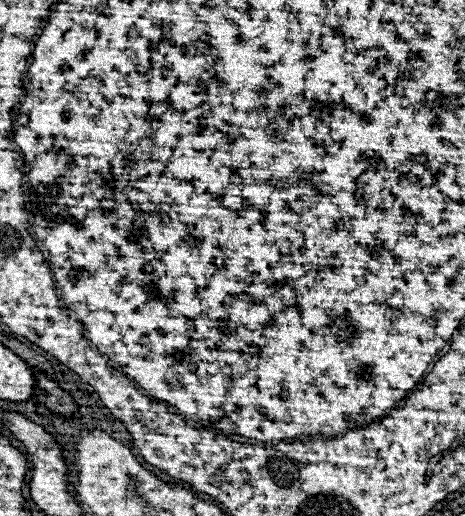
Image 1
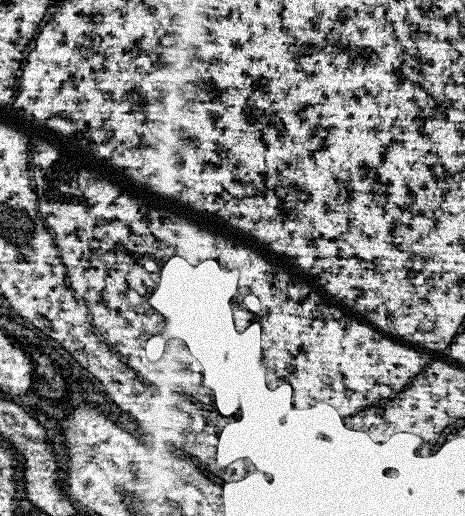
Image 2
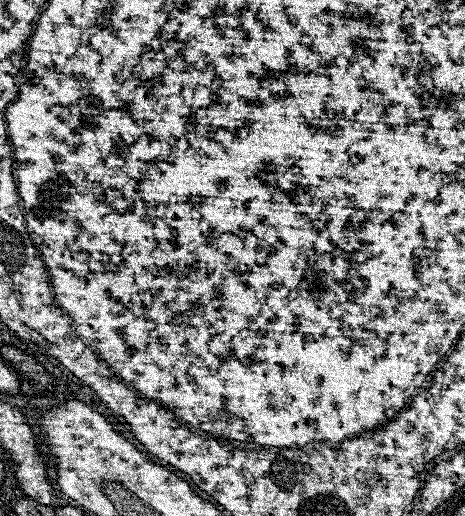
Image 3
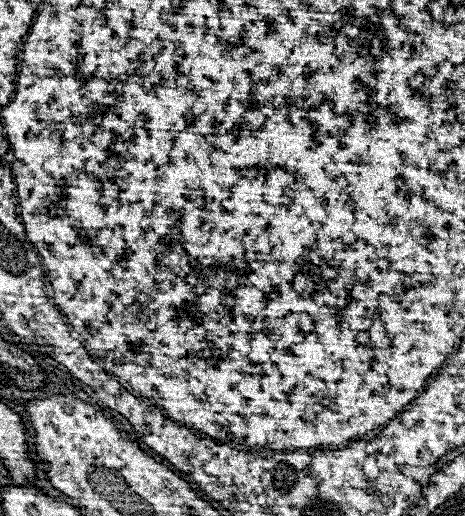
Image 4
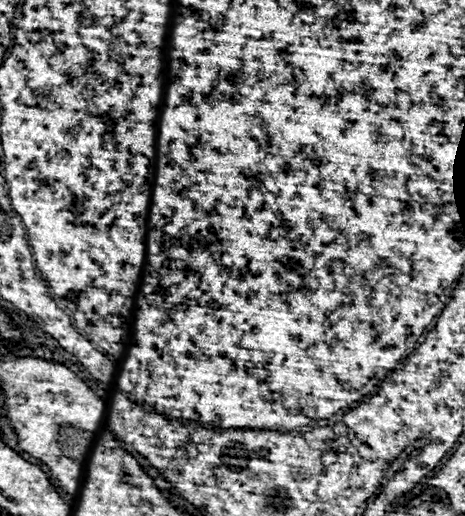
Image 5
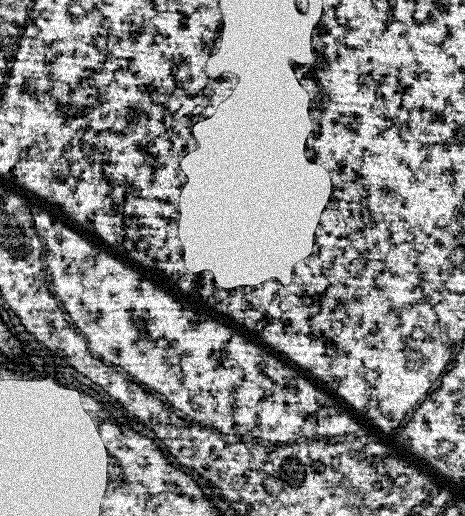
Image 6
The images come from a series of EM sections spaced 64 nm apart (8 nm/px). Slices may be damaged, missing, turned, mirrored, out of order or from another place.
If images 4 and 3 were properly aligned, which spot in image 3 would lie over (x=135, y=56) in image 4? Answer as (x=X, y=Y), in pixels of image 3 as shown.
(x=135, y=56)

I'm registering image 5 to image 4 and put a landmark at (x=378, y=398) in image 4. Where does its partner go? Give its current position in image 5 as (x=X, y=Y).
(x=338, y=381)

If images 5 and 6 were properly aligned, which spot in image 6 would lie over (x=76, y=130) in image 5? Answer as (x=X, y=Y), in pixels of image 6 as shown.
(x=72, y=178)

